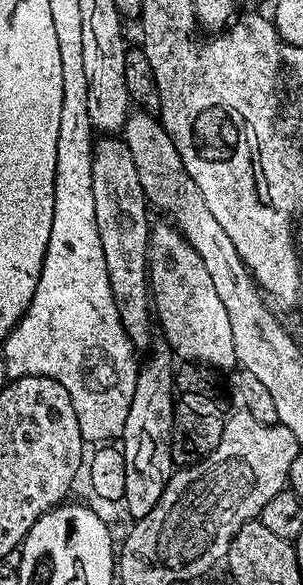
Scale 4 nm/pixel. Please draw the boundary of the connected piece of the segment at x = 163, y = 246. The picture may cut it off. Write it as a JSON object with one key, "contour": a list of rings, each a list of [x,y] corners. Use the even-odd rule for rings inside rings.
{"contour":[[[154,223],[149,229],[149,274],[153,306],[164,341],[184,361],[206,364],[223,372],[238,365],[231,320],[220,301],[216,287],[205,269],[203,258],[191,250],[191,242],[183,238],[172,223]]]}

